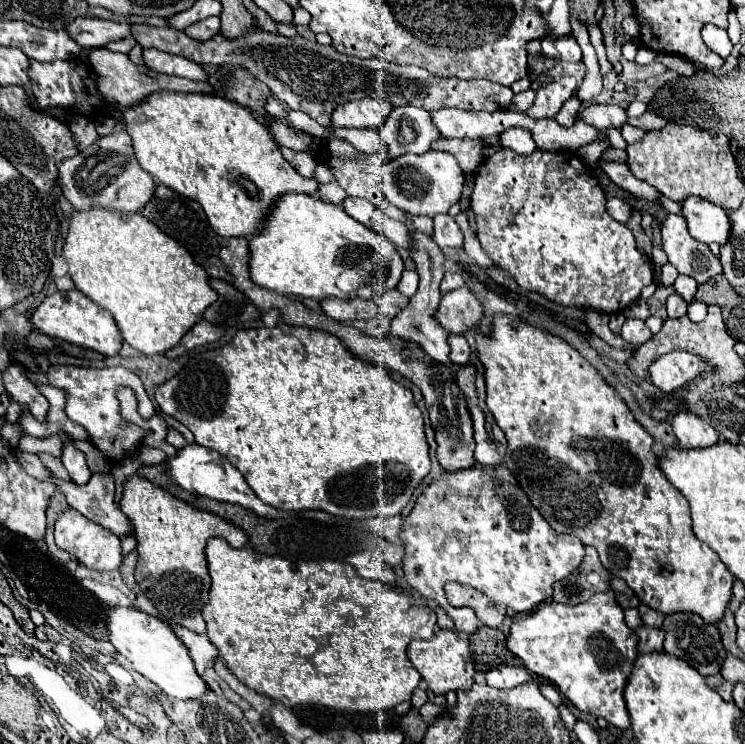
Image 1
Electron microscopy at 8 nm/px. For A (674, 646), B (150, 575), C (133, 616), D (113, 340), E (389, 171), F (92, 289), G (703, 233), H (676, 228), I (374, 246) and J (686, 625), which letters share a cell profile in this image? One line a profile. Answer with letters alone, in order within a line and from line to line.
A J
B
C
D
E
F
G
H
I

